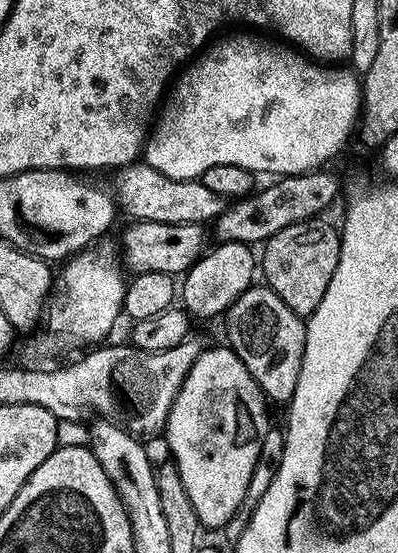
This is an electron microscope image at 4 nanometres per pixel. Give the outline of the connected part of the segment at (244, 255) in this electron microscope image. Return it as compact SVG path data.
M239 242L218 243L217 248L210 247L204 256L200 256L184 273L179 284L179 304L190 317L205 320L208 316L220 317L229 311L229 307L254 283L253 271L259 268L255 252L248 244Z

